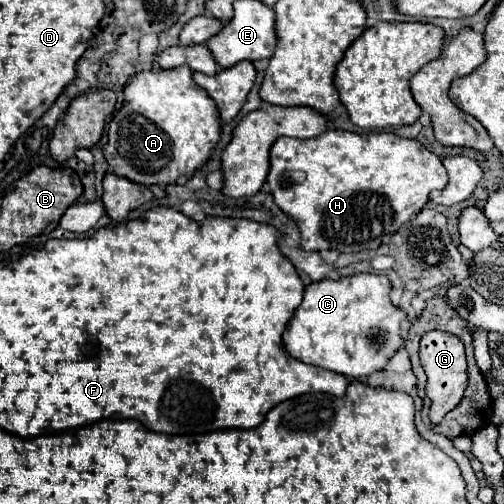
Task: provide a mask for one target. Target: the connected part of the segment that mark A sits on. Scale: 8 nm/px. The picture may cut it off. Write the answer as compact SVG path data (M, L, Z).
M179 66L173 70L161 72L139 72L129 78L123 88L125 100L123 108L113 114L109 122L107 144L103 148L105 160L109 162L109 170L117 176L125 176L139 184L173 184L179 176L193 176L199 166L203 166L209 156L211 148L217 146L221 134L221 120L215 102L203 88L199 88L193 80L193 70L187 66Z

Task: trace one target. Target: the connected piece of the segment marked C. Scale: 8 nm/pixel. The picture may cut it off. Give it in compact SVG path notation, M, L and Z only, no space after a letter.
M353 274L339 280L319 280L305 288L305 298L295 310L285 334L285 350L307 364L315 364L347 378L363 378L379 372L387 366L389 358L403 346L401 324L407 320L407 312L395 306L389 298L391 282L383 274Z

